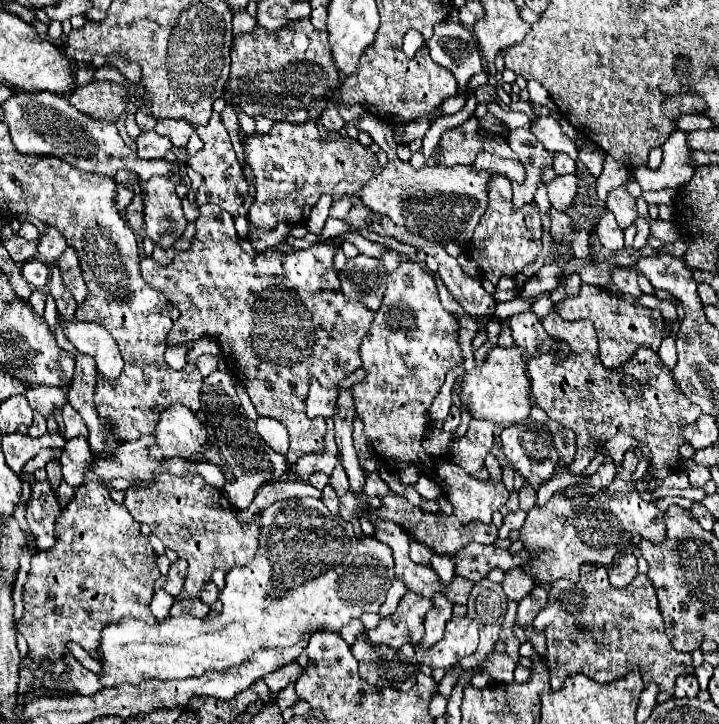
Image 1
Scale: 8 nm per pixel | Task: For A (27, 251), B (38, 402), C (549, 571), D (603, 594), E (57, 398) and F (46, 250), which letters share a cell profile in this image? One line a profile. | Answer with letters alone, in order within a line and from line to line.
A
B E
C
D
F

